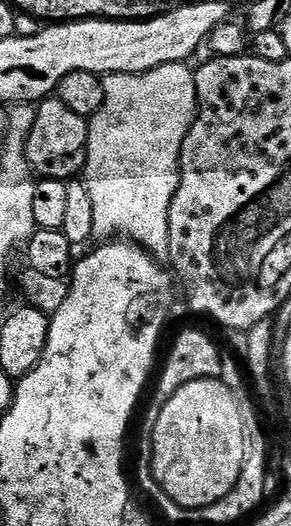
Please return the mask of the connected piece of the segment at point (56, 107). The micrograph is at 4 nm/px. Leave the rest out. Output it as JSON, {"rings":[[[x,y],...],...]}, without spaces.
{"rings":[[[55,97],[39,100],[34,125],[26,141],[26,157],[33,172],[41,179],[69,180],[79,176],[88,159],[88,124],[83,115],[73,113]]]}

